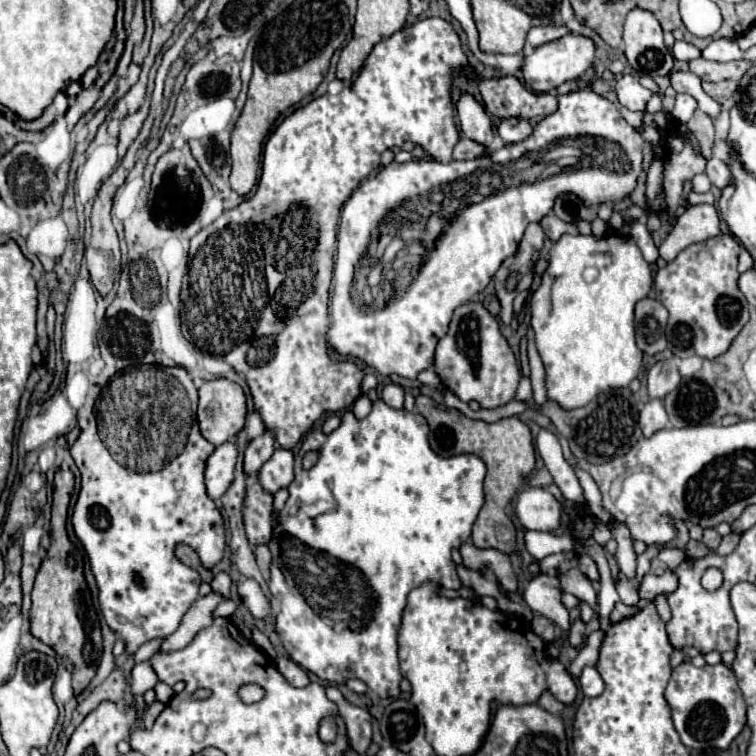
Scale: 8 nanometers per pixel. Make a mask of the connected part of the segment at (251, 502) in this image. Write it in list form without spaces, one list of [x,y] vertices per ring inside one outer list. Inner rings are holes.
[[[252,484],[246,492],[244,506],[244,526],[250,544],[268,544],[272,538],[272,496],[260,484]]]

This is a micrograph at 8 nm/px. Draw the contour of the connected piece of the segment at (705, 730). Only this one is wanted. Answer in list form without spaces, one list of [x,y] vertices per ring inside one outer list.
[[[684,662],[676,666],[672,670],[672,678],[666,686],[664,696],[672,708],[672,720],[680,734],[680,740],[688,748],[726,750],[746,724],[746,704],[736,684],[734,672],[726,664],[706,664],[702,668],[696,668],[692,662]]]

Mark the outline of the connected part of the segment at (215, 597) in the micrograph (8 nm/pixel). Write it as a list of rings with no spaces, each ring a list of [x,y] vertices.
[[[214,590],[206,596],[200,596],[184,614],[178,630],[162,642],[160,652],[176,652],[186,648],[202,628],[210,628],[214,622],[214,610],[220,602],[224,602],[224,596]]]

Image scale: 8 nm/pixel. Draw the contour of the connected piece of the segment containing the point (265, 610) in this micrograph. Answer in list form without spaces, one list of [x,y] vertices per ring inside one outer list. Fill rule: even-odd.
[[[240,578],[238,592],[240,592],[240,598],[242,598],[244,606],[252,612],[254,618],[266,618],[270,614],[270,602],[264,596],[264,592],[258,586],[256,580],[252,580],[252,578]]]

